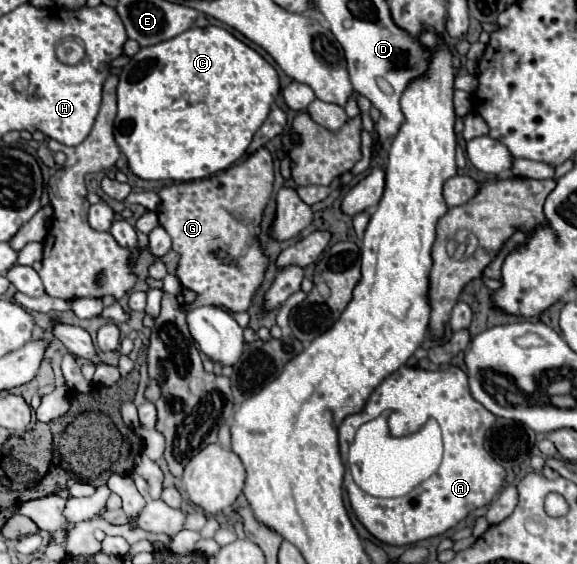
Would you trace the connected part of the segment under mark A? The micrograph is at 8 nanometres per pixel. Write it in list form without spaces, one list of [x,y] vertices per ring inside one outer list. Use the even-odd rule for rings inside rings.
[[[400,366],[370,394],[362,412],[346,416],[340,424],[340,454],[348,454],[348,446],[354,440],[354,430],[358,430],[362,422],[378,418],[384,410],[394,410],[392,434],[404,434],[406,430],[414,430],[422,422],[426,422],[426,418],[436,418],[442,428],[442,438],[446,446],[442,466],[428,482],[418,488],[418,492],[414,490],[406,498],[374,498],[360,490],[350,476],[344,478],[344,486],[348,490],[354,514],[364,524],[364,528],[381,543],[408,546],[438,536],[464,520],[470,510],[490,504],[492,498],[498,494],[498,488],[504,484],[506,470],[496,464],[484,448],[486,435],[496,422],[496,416],[490,414],[480,402],[476,402],[468,388],[470,386],[466,372],[458,366],[436,372],[414,366]]]

